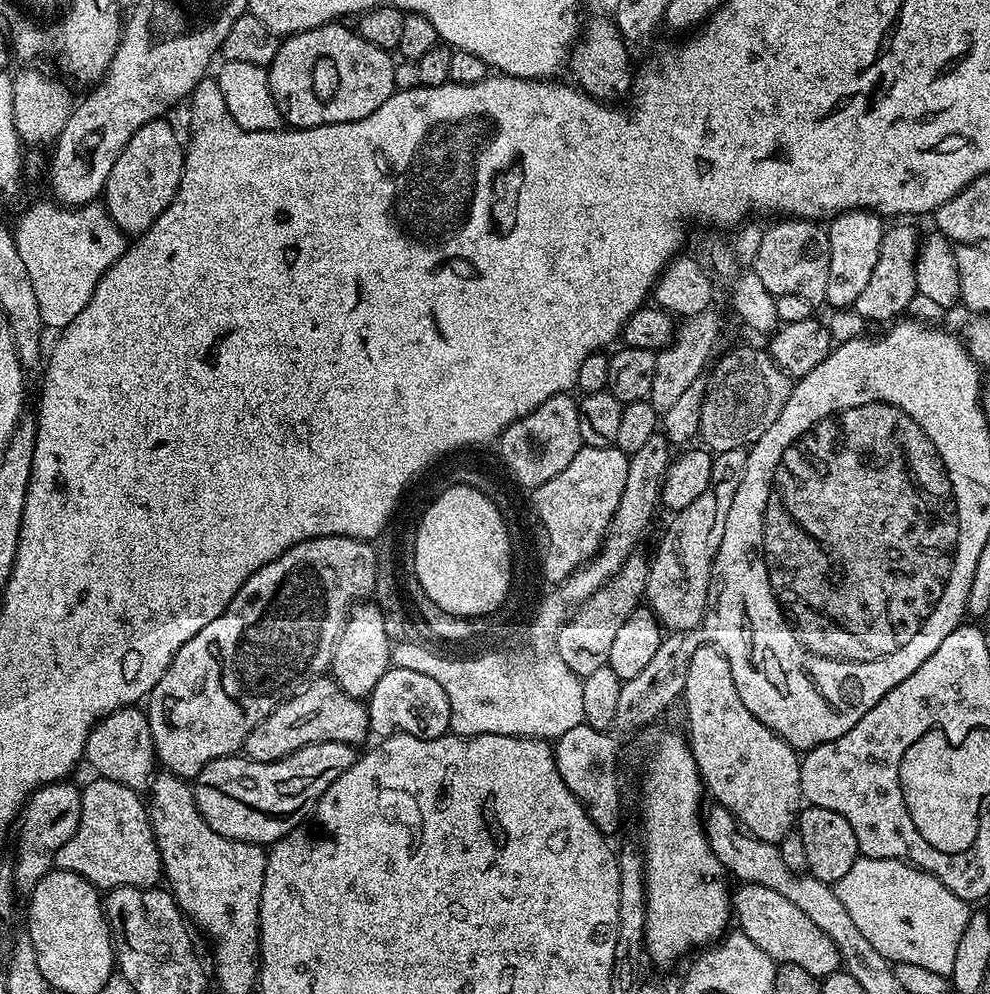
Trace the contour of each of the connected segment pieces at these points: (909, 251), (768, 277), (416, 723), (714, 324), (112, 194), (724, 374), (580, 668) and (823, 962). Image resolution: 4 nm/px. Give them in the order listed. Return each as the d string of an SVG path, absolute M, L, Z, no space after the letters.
M892 225L885 231L879 247L878 263L870 274L870 281L862 290L853 309L868 320L891 321L916 298L916 258L919 256L920 236L910 226Z
M780 218L777 224L767 225L758 246L754 265L756 277L770 290L772 296L798 294L813 306L825 303L826 278L830 270L830 242L827 231L817 221L799 218Z
M389 666L386 674L378 678L378 686L366 697L366 707L368 710L368 727L371 735L376 738L393 736L396 732L410 734L414 738L423 740L433 740L439 736L447 736L450 732L450 698L446 698L446 690L434 682L426 674L418 674L418 670L406 670Z
M716 310L694 314L687 317L677 327L676 335L667 348L656 352L656 365L654 366L654 386L650 390L648 400L658 414L670 410L679 396L686 391L690 382L701 379L709 367L708 355L716 348L716 339L720 336L720 316Z
M164 118L151 120L137 130L118 154L114 170L110 170L104 183L102 204L108 216L132 238L141 236L158 214L170 206L180 185L186 148L181 141L180 144L176 141L176 132L166 121Z
M763 347L736 348L711 369L700 411L698 440L713 453L747 449L758 442L782 414L794 387L793 381L774 363Z
M639 554L626 558L626 562L622 562L619 570L601 588L586 597L565 620L564 625L556 631L555 655L562 662L566 662L566 666L575 676L581 678L589 676L594 674L594 670L607 665L614 634L618 634L622 622L626 622L626 618L630 618L630 614L641 607L645 599L649 567L649 561L643 560Z
M757 884L739 885L740 889L735 889L731 897L734 920L738 923L739 931L754 942L754 946L762 946L770 958L780 964L793 964L802 966L806 974L814 974L817 978L823 978L841 971L840 955L838 946L794 906L794 902L789 902L787 898L782 898L778 890L770 890L770 886L758 886Z

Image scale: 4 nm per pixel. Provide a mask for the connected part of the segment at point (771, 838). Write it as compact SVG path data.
M712 643L701 646L695 651L686 673L686 684L682 695L682 703L688 711L688 747L694 754L694 762L698 766L704 781L707 795L713 796L719 807L725 808L740 823L745 832L762 842L779 845L786 834L790 834L798 824L802 807L800 794L800 761L797 749L791 748L774 730L770 730L746 706L742 698L738 698L738 686L734 686L734 678L730 674L730 663Z

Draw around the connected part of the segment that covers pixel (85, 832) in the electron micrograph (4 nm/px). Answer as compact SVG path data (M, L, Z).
M93 779L88 785L83 785L80 793L82 814L78 818L78 830L74 830L74 838L70 838L70 842L66 842L66 846L56 852L55 867L59 871L73 872L86 878L97 890L151 888L159 885L162 880L162 865L148 809L145 801L140 801L141 793L119 782Z

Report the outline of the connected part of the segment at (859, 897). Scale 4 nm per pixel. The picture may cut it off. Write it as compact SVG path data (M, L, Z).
M857 858L850 871L834 886L838 902L862 930L866 942L893 964L910 962L951 977L954 954L970 915L969 901L958 898L936 876L902 860Z

